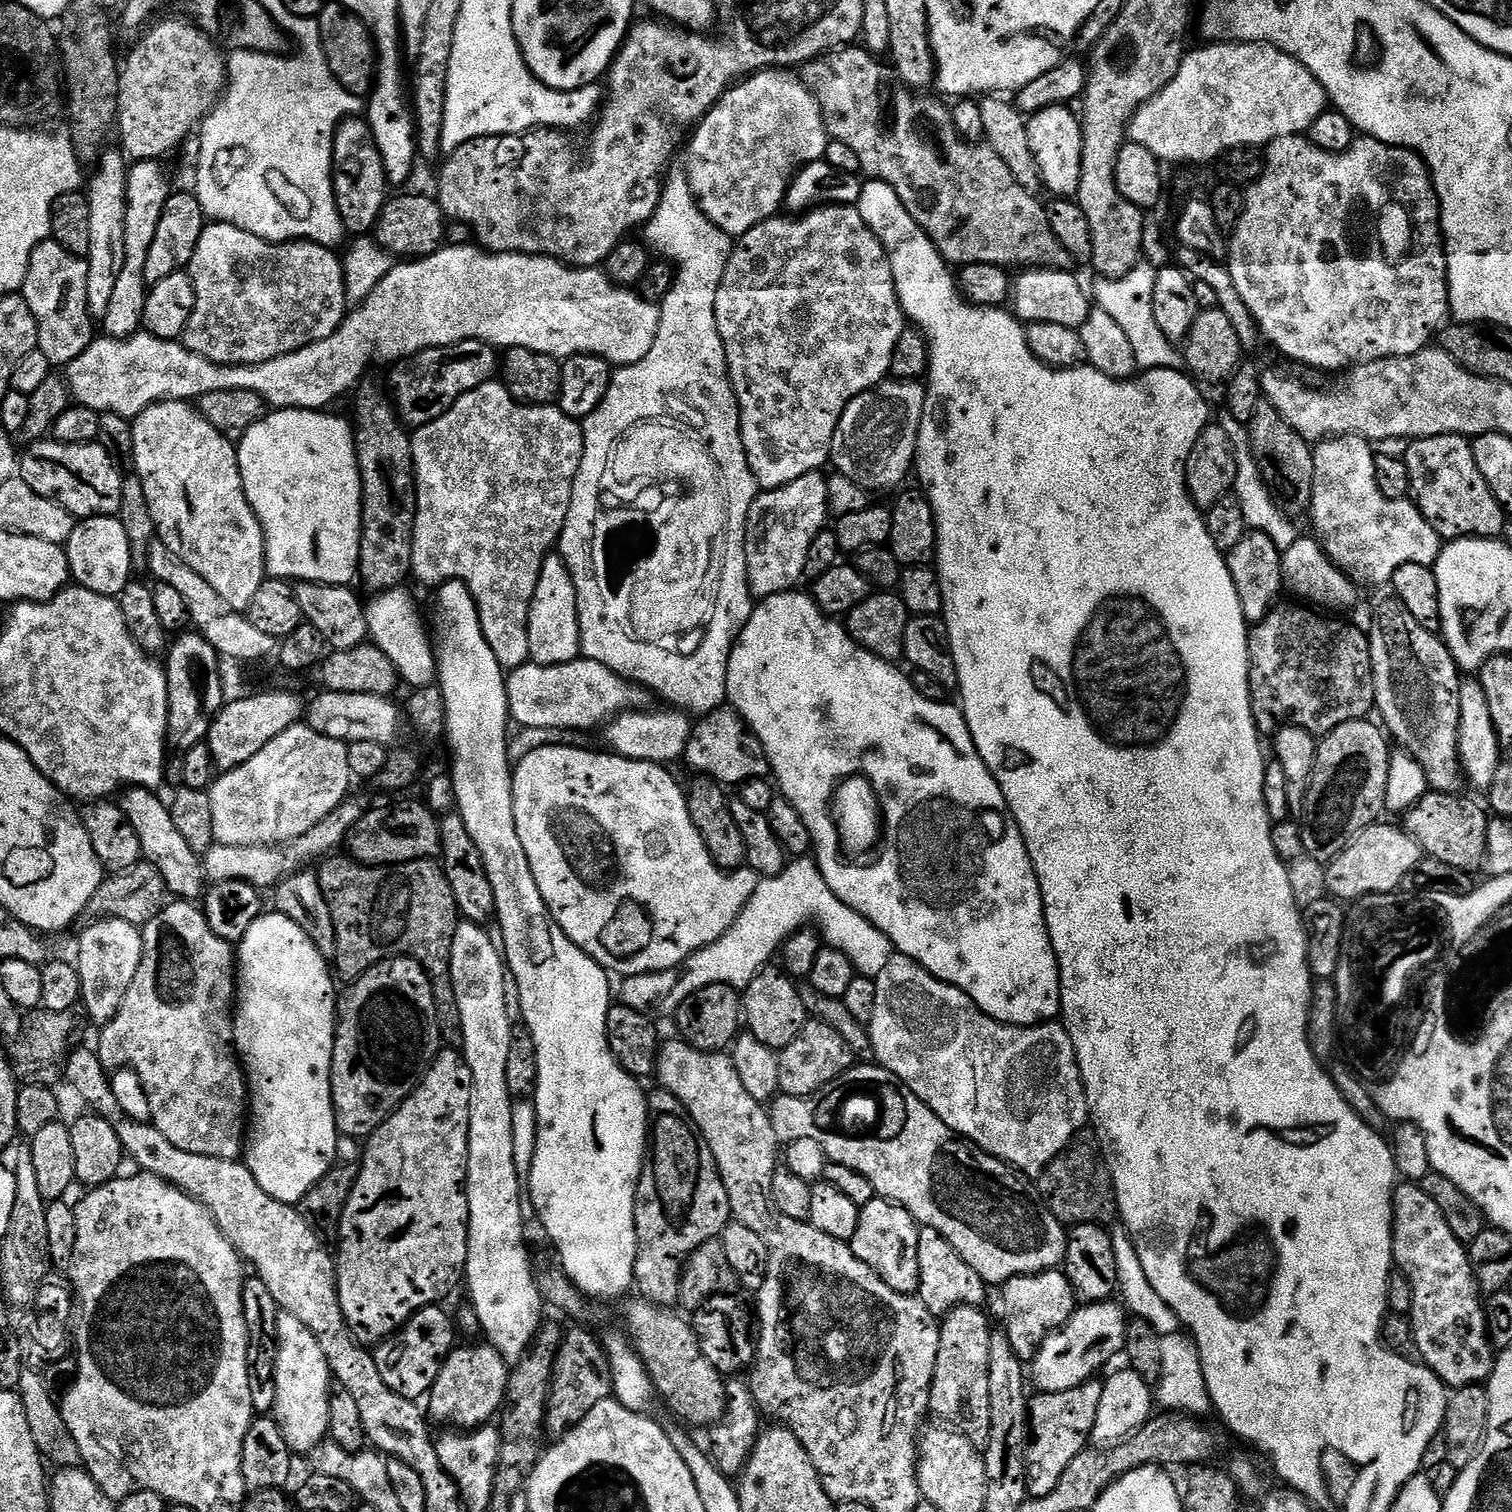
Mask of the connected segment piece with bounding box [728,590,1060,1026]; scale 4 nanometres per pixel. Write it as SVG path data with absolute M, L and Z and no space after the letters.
M800 591L768 596L753 607L750 622L746 622L740 639L732 648L728 667L728 700L763 746L779 795L792 804L805 823L822 878L826 878L830 890L839 900L882 930L899 955L909 956L934 978L965 992L999 1024L1031 1026L1055 1021L1060 1014L1060 967L1046 926L1040 883L1006 798L994 774L990 774L986 762L982 762L982 754L978 754L974 746L963 711L949 702L922 698L911 679L903 676L895 663L879 660L867 652L852 639L839 619L825 616L811 595Z

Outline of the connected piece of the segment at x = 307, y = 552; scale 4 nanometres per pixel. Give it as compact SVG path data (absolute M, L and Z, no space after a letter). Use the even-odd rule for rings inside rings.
M282 408L272 410L254 426L244 431L238 441L238 462L242 474L242 486L246 490L246 498L258 518L264 531L264 570L273 580L289 582L308 581L316 584L351 585L360 571L360 533L362 531L362 482L360 467L356 457L356 438L354 428L340 416L331 416L328 410L311 408Z

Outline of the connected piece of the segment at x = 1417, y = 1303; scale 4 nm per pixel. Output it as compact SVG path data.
M1400 1182L1397 1183L1393 1191L1392 1258L1395 1267L1403 1272L1404 1277L1410 1282L1410 1288L1414 1290L1414 1307L1412 1307L1410 1315L1412 1317L1412 1329L1414 1330L1412 1343L1417 1353L1421 1352L1423 1348L1472 1348L1472 1340L1485 1340L1488 1337L1488 1313L1485 1301L1482 1299L1480 1284L1476 1280L1476 1274L1472 1267L1472 1257L1469 1249L1458 1238L1454 1238L1454 1230L1450 1230L1446 1218L1442 1218L1442 1210L1438 1210L1438 1205L1430 1199L1430 1194L1426 1194L1426 1190L1420 1188L1419 1183Z

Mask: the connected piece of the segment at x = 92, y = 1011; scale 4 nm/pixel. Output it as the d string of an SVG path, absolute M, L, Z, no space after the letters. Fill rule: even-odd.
M122 918L97 920L87 926L89 928L80 936L80 953L74 957L82 982L80 1004L86 1016L88 1011L89 1018L97 1026L103 1026L118 1014L118 1006L122 1006L122 998L126 998L134 974L138 974L138 962L142 962L141 929L130 922L122 922Z

